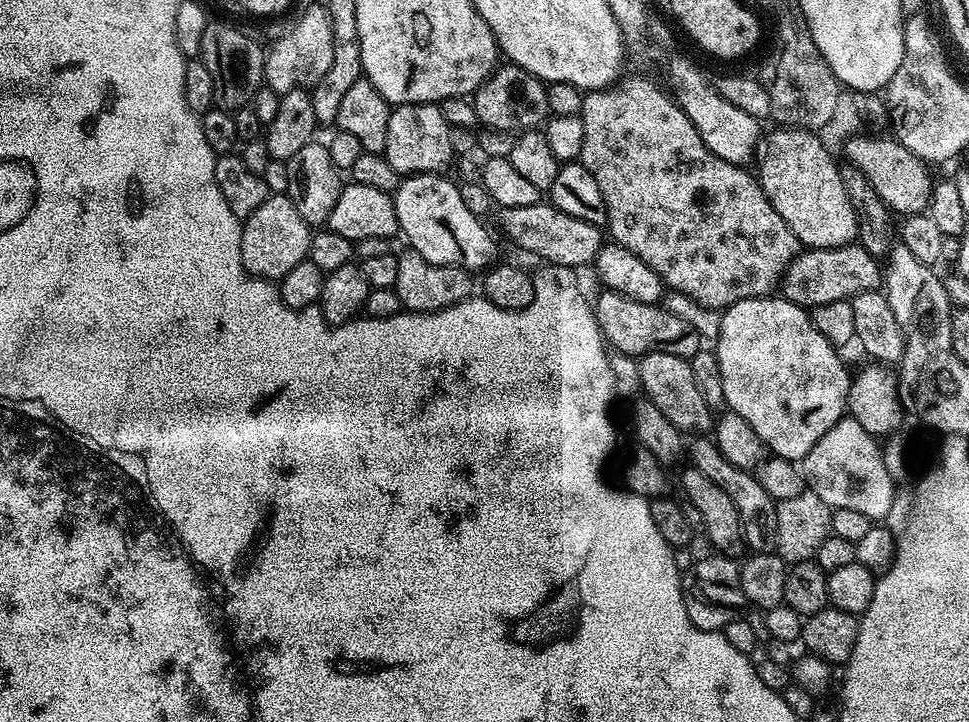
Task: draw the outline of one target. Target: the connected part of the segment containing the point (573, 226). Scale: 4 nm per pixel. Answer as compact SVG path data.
M541 202L534 206L514 206L513 208L499 209L500 228L521 248L524 252L529 252L532 256L537 256L540 260L552 264L556 268L570 268L580 270L583 264L591 265L595 261L597 253L602 247L601 229L594 227L590 222L582 222L582 218L574 218L571 214L562 214L551 202Z

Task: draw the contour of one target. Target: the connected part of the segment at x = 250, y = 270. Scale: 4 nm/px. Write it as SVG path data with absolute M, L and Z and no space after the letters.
M269 194L266 202L262 202L262 206L258 206L258 210L254 210L254 214L250 214L250 218L243 221L240 229L240 253L244 271L258 280L279 282L283 276L290 274L290 270L294 270L294 266L298 266L298 262L308 258L312 233L313 229L302 218L302 214L298 214L298 206L294 206L287 194Z

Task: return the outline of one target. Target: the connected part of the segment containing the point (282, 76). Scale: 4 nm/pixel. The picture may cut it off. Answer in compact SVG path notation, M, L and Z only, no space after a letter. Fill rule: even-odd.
M319 2L312 5L296 20L296 25L289 32L284 32L267 49L264 58L264 84L281 94L295 88L316 87L324 75L333 71L336 59L334 58L334 34L330 26L330 18L326 10L322 10Z

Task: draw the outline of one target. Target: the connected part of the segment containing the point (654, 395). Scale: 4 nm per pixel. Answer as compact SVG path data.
M647 352L644 356L639 357L640 365L640 386L643 395L674 426L679 432L685 434L708 434L714 428L714 415L708 407L710 401L702 396L701 391L697 389L697 383L694 382L694 373L691 370L691 359L679 356L678 354L662 354L661 352Z

